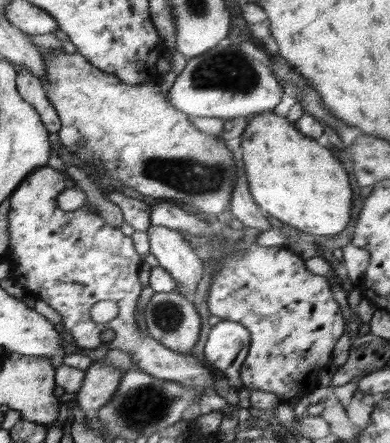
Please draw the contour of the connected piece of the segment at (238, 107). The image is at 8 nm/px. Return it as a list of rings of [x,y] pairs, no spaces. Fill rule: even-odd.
[[[233,35],[187,61],[166,95],[167,101],[176,110],[191,117],[233,119],[263,110],[272,111],[281,102],[283,91],[279,89],[279,83],[271,69],[248,58],[239,50],[239,44],[231,39]]]

